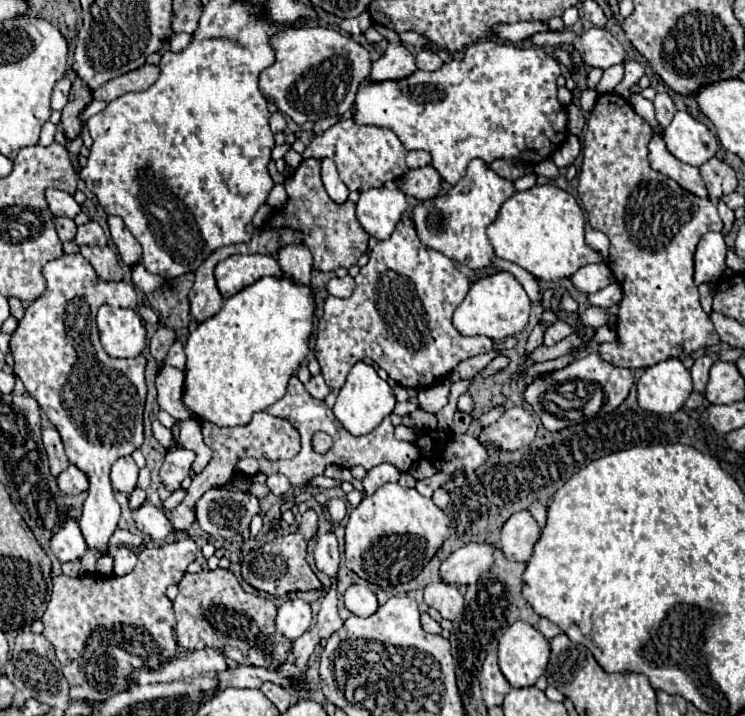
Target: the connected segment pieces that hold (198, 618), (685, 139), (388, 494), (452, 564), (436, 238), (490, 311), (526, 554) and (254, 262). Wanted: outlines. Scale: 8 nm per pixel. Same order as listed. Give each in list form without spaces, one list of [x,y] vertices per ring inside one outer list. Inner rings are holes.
[[[227,569],[185,573],[179,581],[179,595],[173,601],[177,619],[177,639],[183,649],[221,649],[227,659],[239,665],[263,667],[269,671],[279,669],[289,653],[293,651],[293,641],[277,633],[275,617],[277,605],[261,595],[251,595],[243,591],[237,577]]]
[[[677,111],[671,125],[663,131],[667,149],[689,165],[703,165],[715,157],[719,145],[717,137],[699,121],[695,121],[687,111]]]
[[[387,483],[379,487],[371,497],[363,497],[363,501],[349,513],[349,521],[345,525],[345,565],[361,579],[379,587],[409,583],[433,559],[433,555],[447,537],[449,517],[431,499],[419,495],[415,489],[405,489],[397,483]]]
[[[469,543],[453,551],[439,567],[439,575],[445,583],[469,585],[477,583],[487,569],[491,569],[493,547],[487,543]]]
[[[473,159],[467,167],[467,175],[457,185],[453,185],[445,195],[437,195],[415,205],[413,209],[415,231],[427,249],[441,251],[449,259],[473,271],[489,267],[495,253],[487,239],[485,229],[497,217],[503,201],[513,193],[515,187],[511,181],[499,177],[483,159]]]
[[[499,271],[471,285],[465,301],[455,309],[453,325],[463,335],[485,335],[493,341],[501,341],[505,337],[521,333],[527,327],[529,309],[531,309],[531,301],[523,285],[513,277],[513,273]]]
[[[529,511],[513,513],[501,529],[501,551],[509,561],[529,561],[531,549],[539,539],[539,525]]]
[[[231,255],[215,267],[215,281],[223,299],[229,299],[265,275],[281,275],[281,267],[271,255]]]

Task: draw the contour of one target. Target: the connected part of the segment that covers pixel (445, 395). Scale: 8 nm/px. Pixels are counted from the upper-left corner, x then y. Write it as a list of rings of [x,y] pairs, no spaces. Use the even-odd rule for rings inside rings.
[[[441,379],[425,389],[419,389],[419,407],[429,411],[429,413],[437,413],[441,411],[445,405],[447,405],[447,399],[449,399],[449,379]]]

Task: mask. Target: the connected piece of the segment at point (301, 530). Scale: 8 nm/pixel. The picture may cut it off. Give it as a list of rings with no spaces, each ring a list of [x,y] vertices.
[[[313,509],[303,513],[303,519],[297,527],[295,533],[289,535],[277,535],[275,539],[267,541],[263,547],[251,551],[249,555],[243,557],[241,561],[241,573],[249,585],[253,585],[259,591],[265,591],[273,597],[285,597],[287,593],[295,591],[311,591],[311,589],[321,589],[321,581],[317,575],[311,571],[309,563],[305,561],[307,555],[307,543],[311,537],[317,533],[317,513]]]

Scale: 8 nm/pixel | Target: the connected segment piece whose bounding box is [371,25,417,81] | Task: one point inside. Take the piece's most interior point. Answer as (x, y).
(397, 62)

